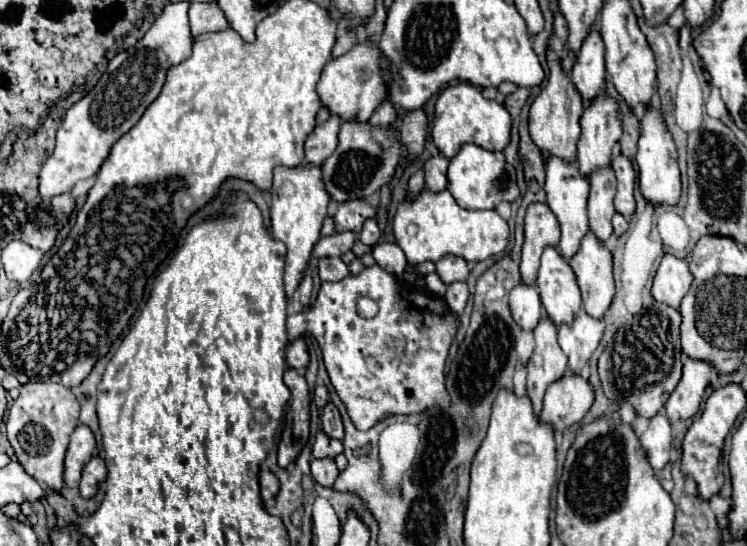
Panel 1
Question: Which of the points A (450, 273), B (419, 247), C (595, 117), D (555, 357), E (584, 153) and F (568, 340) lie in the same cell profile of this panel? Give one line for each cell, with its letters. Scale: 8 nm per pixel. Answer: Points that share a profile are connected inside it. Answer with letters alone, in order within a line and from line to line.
A
B
C E
D
F

